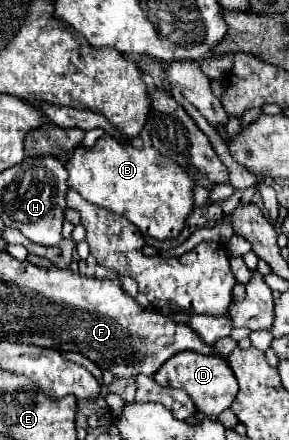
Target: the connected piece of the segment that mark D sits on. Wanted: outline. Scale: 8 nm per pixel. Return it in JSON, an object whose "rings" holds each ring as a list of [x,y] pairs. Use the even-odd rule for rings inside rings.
{"rings":[[[224,338],[224,340],[218,340],[214,344],[214,354],[198,354],[194,350],[186,350],[186,352],[180,352],[176,356],[172,356],[170,360],[166,360],[162,364],[162,368],[154,374],[154,380],[160,384],[160,386],[170,386],[170,388],[180,388],[184,390],[192,402],[196,404],[196,408],[210,420],[218,420],[218,416],[230,408],[230,404],[234,402],[236,398],[236,392],[238,392],[238,382],[234,378],[234,372],[230,370],[230,364],[228,364],[228,358],[232,354],[232,350],[236,348],[238,342],[230,340],[230,338]]]}

